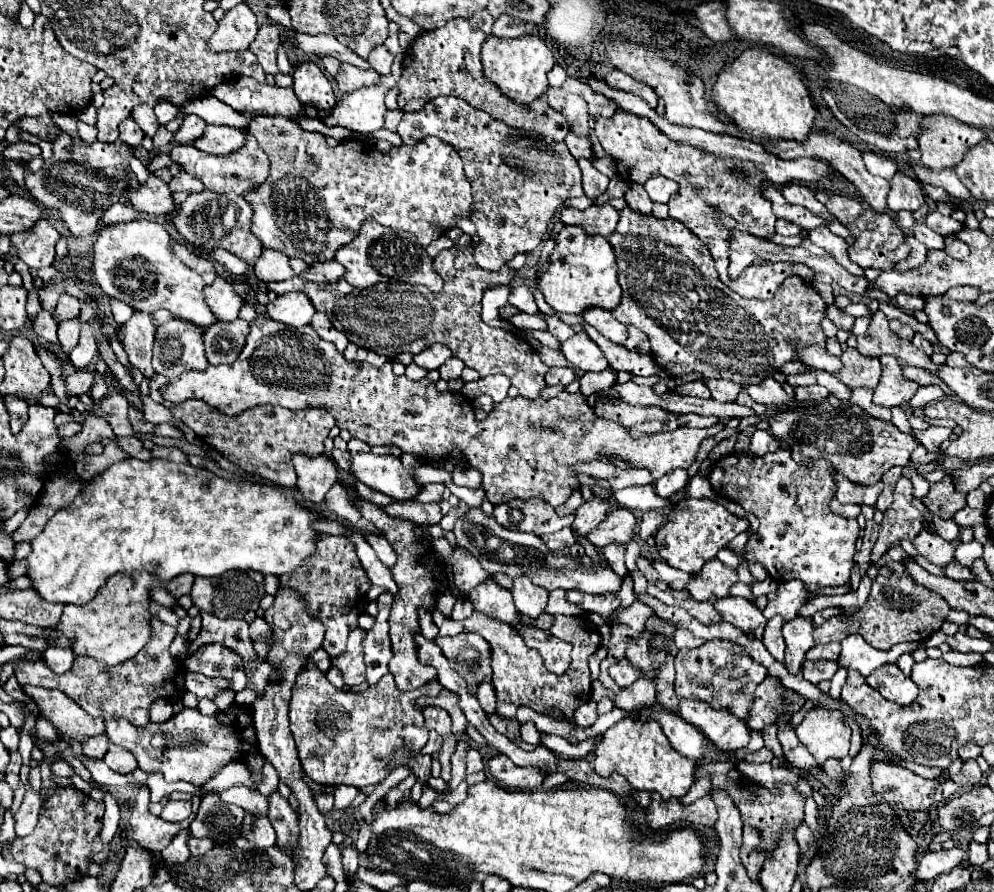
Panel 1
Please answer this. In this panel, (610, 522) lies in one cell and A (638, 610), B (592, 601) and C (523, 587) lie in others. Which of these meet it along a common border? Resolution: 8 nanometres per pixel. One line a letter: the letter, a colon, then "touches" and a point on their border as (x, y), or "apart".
A: apart
B: apart
C: apart

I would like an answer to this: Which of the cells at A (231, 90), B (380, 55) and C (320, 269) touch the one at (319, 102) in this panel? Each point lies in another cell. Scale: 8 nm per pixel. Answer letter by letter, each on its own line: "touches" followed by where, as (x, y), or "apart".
A: touches (296, 96)
B: apart
C: apart

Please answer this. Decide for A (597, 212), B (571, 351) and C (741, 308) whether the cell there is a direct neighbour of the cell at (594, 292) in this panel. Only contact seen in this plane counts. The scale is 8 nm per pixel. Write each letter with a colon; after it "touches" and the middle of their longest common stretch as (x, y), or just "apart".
A: touches (587, 231)
B: apart
C: touches (617, 273)

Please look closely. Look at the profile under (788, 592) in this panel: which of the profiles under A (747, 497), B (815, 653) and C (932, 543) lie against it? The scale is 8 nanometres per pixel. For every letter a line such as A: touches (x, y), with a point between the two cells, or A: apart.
A: touches (796, 579)
B: apart
C: apart

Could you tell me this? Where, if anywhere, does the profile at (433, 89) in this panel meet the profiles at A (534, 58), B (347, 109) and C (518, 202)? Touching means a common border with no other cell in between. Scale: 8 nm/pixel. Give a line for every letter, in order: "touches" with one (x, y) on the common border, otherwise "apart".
A: touches (496, 84)
B: touches (401, 70)
C: touches (485, 112)

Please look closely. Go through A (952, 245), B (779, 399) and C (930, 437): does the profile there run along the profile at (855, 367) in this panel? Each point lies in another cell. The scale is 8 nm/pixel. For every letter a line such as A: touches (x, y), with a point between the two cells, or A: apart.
A: apart
B: apart
C: apart

